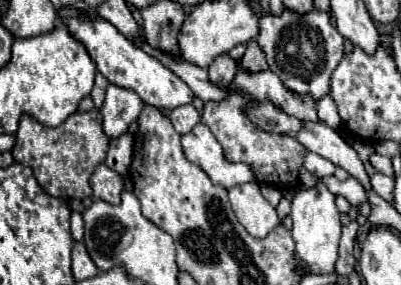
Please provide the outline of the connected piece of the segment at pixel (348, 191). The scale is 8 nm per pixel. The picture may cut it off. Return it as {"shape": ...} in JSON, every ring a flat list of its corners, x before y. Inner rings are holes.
{"shape":[[327,176,327,188,333,196,345,196,353,206,363,204,367,200,363,186,355,178,347,178,347,182,339,182,335,176]]}

